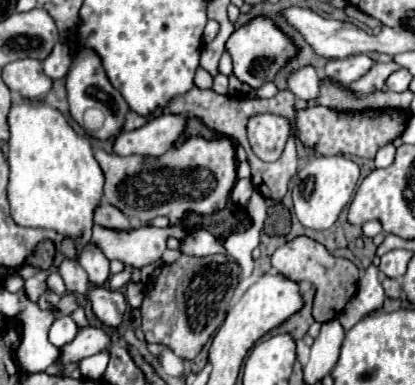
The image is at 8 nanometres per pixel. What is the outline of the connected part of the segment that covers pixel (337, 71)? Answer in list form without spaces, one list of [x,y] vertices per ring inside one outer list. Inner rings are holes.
[[[364,53],[346,57],[346,59],[330,59],[326,63],[326,79],[330,79],[332,83],[348,85],[360,79],[372,67],[372,63],[374,61]]]

